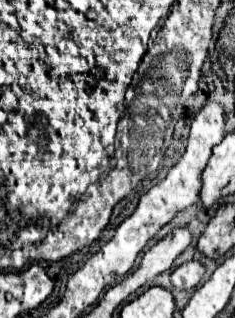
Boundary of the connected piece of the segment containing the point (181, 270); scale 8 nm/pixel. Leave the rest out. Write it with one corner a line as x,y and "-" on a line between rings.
188,261
188,263
182,263
178,269
174,269
170,279
176,289
194,289
200,283
204,271
206,267
200,261

